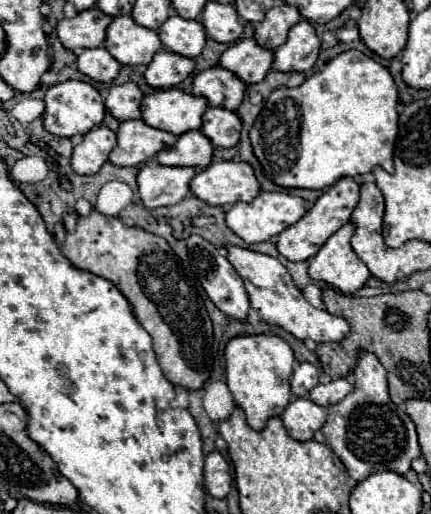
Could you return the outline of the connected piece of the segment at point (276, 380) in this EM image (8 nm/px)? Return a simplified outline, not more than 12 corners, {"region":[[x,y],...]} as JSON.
{"region":[[276,335],[226,345],[226,385],[252,429],[290,403],[294,353]]}

